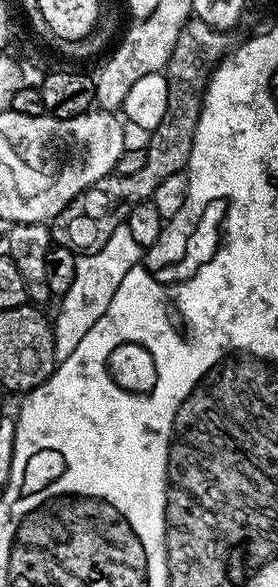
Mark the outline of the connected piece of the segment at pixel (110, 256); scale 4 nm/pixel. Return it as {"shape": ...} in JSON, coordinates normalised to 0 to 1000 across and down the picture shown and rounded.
{"shape":[[[442,378],[432,387],[417,387],[403,405],[388,407],[374,421],[281,438],[273,475],[234,506],[219,508],[223,528],[212,530],[209,542],[198,538],[187,547],[194,589],[212,615],[245,612],[245,605],[273,598],[288,578],[302,578],[302,571],[331,564],[331,550],[345,550],[345,543],[360,543],[360,537],[388,530],[388,516],[403,516],[446,468],[511,443],[514,429],[518,421],[489,412],[475,394]]]}

